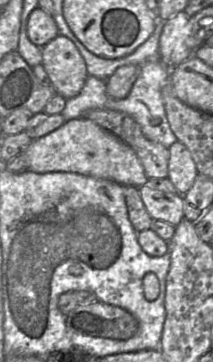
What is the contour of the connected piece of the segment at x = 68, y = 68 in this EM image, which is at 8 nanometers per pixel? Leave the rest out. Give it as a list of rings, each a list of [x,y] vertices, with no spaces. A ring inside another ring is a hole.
[[[61,35],[42,47],[42,65],[56,94],[65,99],[78,95],[88,76],[79,50],[69,38]]]

